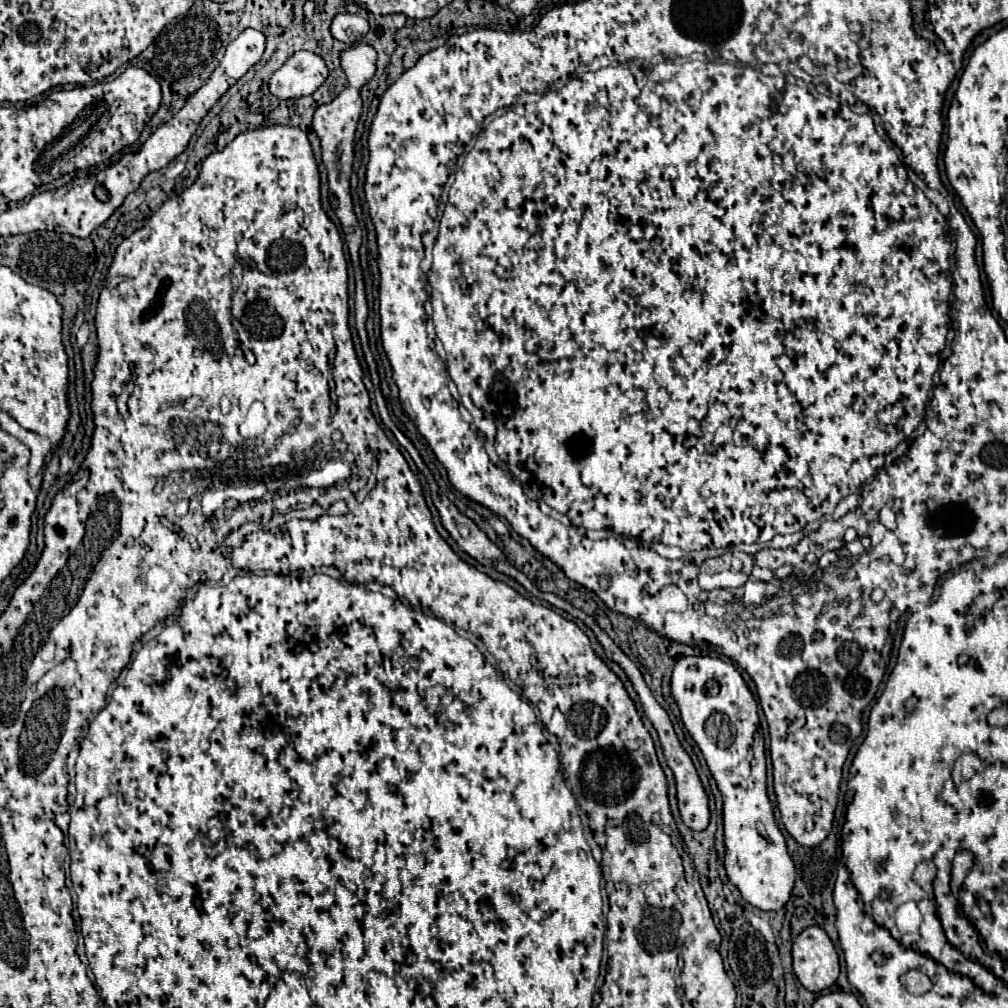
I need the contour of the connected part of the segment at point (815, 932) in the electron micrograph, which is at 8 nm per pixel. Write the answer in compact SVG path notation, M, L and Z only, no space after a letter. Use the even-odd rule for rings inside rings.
M808 926L800 932L792 946L794 972L800 984L812 992L830 988L838 974L838 952L820 926Z

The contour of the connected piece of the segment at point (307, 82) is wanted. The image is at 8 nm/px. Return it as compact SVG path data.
M310 50L294 52L270 78L270 92L276 98L310 96L326 80L328 68L322 56Z

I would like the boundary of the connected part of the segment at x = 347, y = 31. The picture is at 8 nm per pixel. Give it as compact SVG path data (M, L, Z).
M336 14L332 20L332 26L330 26L332 36L344 44L354 44L354 42L362 40L362 36L368 30L370 30L368 20L356 16L356 14Z

